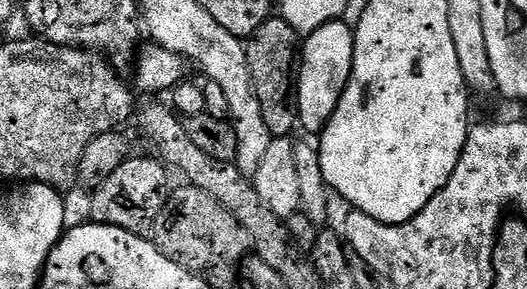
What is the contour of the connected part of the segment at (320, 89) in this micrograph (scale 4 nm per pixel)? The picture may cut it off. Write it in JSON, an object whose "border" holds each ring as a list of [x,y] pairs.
{"border":[[[344,21],[327,23],[322,29],[314,29],[303,40],[300,52],[300,80],[296,82],[298,93],[298,123],[305,127],[313,137],[319,136],[324,126],[334,117],[334,109],[338,109],[338,101],[350,81],[350,73],[354,65],[354,41],[356,32]]]}

